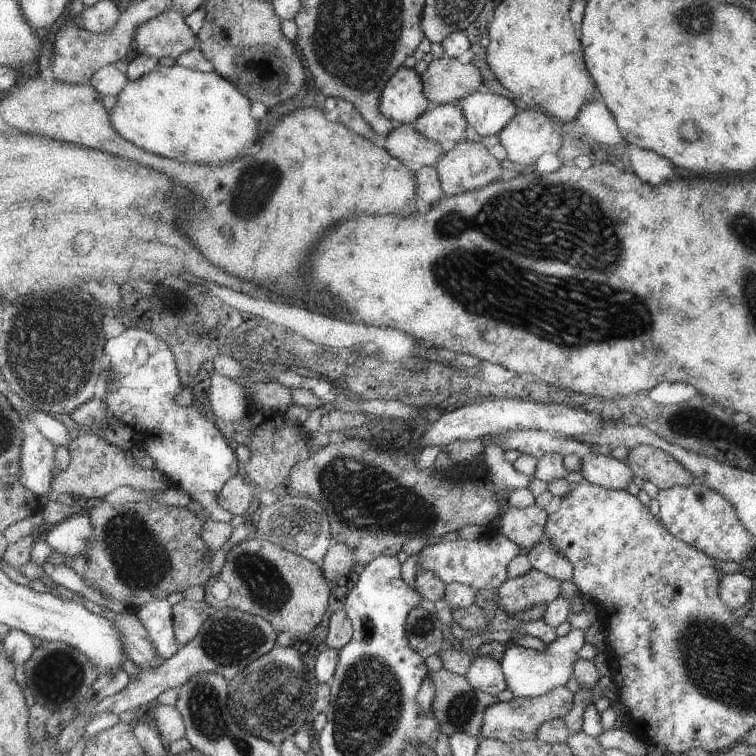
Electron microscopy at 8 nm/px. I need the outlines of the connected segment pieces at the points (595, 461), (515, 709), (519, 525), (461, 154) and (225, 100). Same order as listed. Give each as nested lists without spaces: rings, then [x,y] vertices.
[[[596,451],[581,460],[581,465],[583,480],[616,491],[625,491],[636,476],[626,460],[617,460]]]
[[[567,686],[557,687],[540,697],[514,697],[508,702],[496,702],[484,712],[480,737],[495,739],[505,744],[537,740],[539,729],[553,719],[564,719],[574,707],[576,694]]]
[[[536,505],[524,509],[509,507],[499,518],[499,532],[529,551],[545,538],[548,515],[548,508]]]
[[[470,140],[461,141],[450,151],[441,155],[435,168],[438,170],[445,196],[455,196],[483,188],[492,182],[501,180],[503,176],[501,162],[482,143]]]
[[[175,63],[158,66],[141,78],[129,79],[117,97],[116,105],[109,110],[117,132],[125,140],[157,156],[192,165],[217,166],[232,163],[243,150],[254,150],[251,144],[259,142],[258,120],[251,116],[252,99],[216,70],[206,73]]]

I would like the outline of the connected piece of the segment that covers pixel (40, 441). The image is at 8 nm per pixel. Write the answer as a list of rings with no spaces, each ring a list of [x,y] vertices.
[[[41,431],[26,434],[22,446],[21,472],[23,484],[40,498],[51,496],[57,445]]]

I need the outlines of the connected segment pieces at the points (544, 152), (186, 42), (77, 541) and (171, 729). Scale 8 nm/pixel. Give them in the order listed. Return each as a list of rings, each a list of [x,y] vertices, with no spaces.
[[[528,106],[519,110],[515,118],[500,132],[498,138],[507,152],[507,158],[523,167],[536,164],[545,156],[557,155],[563,146],[563,136],[557,132],[555,122],[541,110],[535,111]]]
[[[167,9],[155,19],[141,24],[134,42],[138,54],[158,59],[168,56],[173,62],[184,52],[199,46],[198,36],[187,26],[184,14],[175,9]]]
[[[73,514],[46,536],[53,551],[76,557],[85,553],[96,536],[93,518],[89,514]]]
[[[158,701],[145,709],[145,717],[153,719],[157,723],[167,744],[187,739],[187,725],[177,707],[161,705]]]

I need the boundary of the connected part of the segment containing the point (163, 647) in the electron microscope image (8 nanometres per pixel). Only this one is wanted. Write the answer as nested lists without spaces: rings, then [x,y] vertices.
[[[155,599],[137,610],[139,620],[148,628],[158,657],[163,660],[175,656],[182,647],[176,637],[173,607],[167,599]]]

